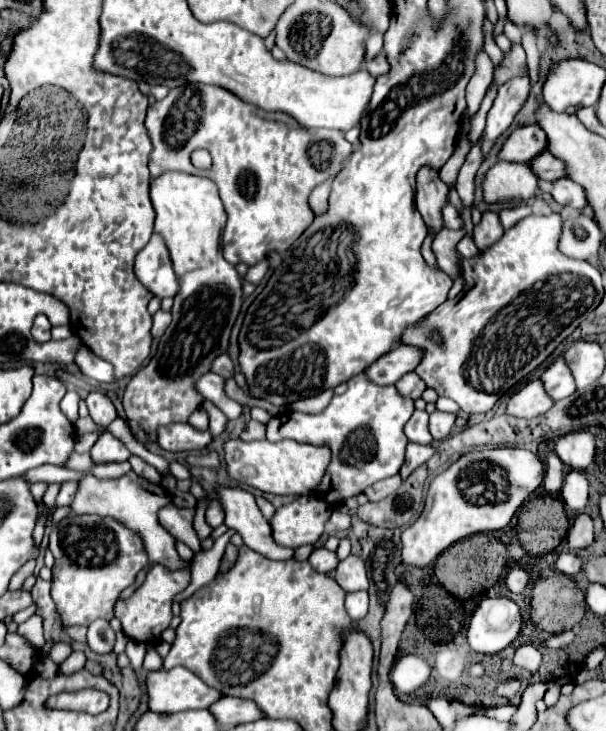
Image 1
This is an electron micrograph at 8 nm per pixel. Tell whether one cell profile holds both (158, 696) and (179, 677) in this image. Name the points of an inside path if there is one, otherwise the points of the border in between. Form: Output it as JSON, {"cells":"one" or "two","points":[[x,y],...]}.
{"cells":"one","points":[[166,685]]}

